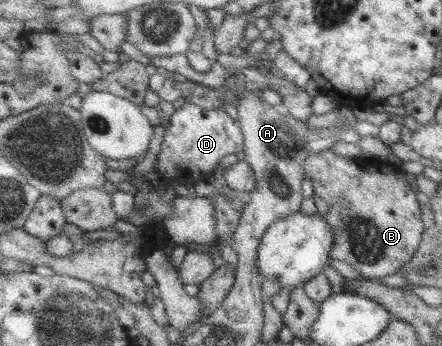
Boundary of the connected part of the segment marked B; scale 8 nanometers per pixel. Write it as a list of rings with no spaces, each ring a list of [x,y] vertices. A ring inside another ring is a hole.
[[[311,148],[305,164],[305,176],[313,182],[315,202],[319,208],[317,216],[323,216],[334,231],[332,259],[347,262],[353,270],[369,280],[379,280],[401,271],[404,264],[412,260],[426,230],[418,204],[420,195],[406,183],[403,170],[385,168],[387,166],[377,166],[370,159],[359,162],[330,150],[312,152]]]

